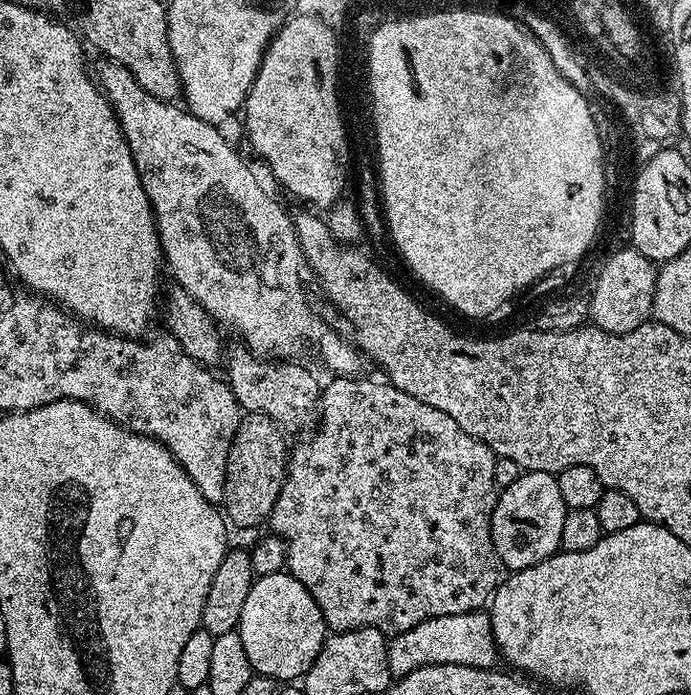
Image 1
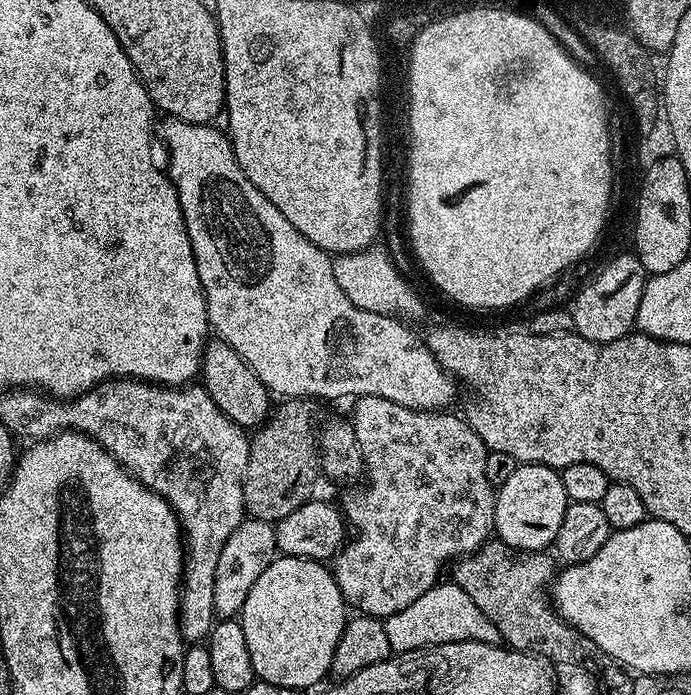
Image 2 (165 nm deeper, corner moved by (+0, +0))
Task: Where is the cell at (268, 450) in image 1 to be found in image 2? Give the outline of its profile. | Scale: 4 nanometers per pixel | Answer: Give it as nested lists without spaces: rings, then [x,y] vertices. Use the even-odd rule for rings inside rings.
[[[288,398],[271,409],[270,415],[250,436],[250,458],[244,475],[244,511],[253,520],[265,520],[275,525],[277,520],[294,514],[298,506],[313,499],[316,479],[321,479],[318,428],[312,425],[312,404],[308,398]]]

